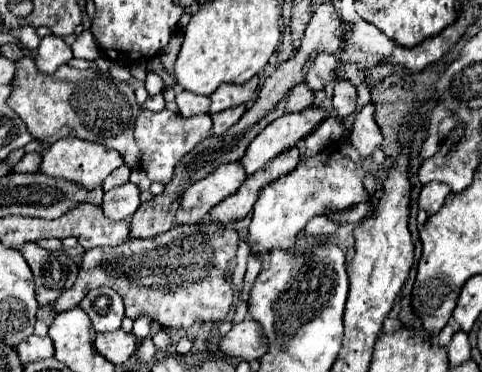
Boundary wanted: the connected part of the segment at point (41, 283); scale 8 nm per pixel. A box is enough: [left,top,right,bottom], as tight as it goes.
[19,243,79,305]

